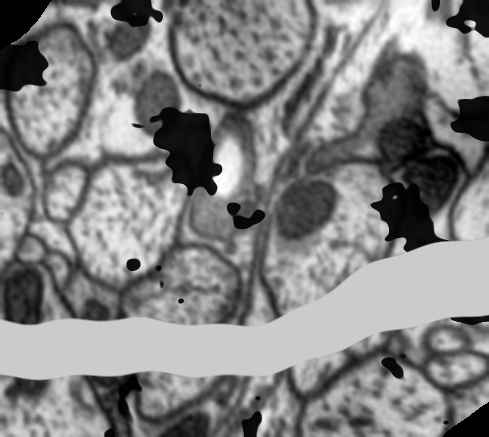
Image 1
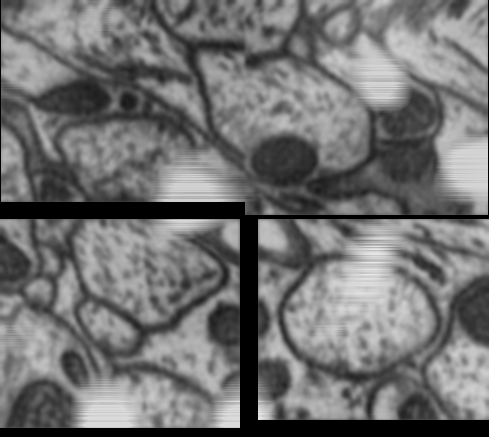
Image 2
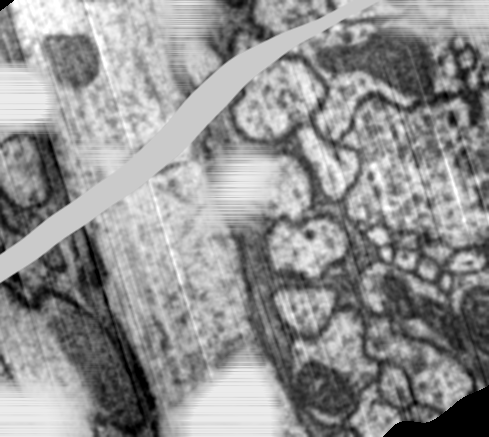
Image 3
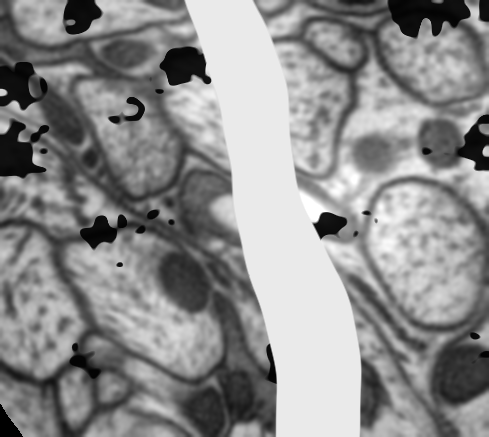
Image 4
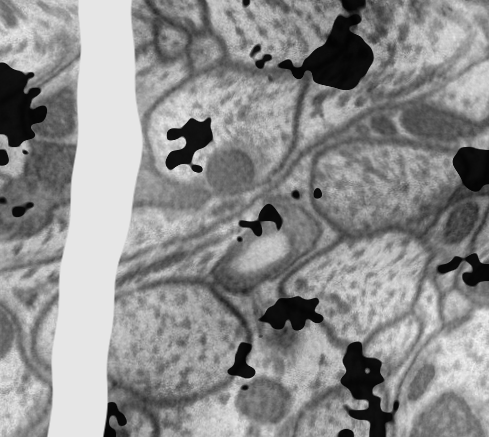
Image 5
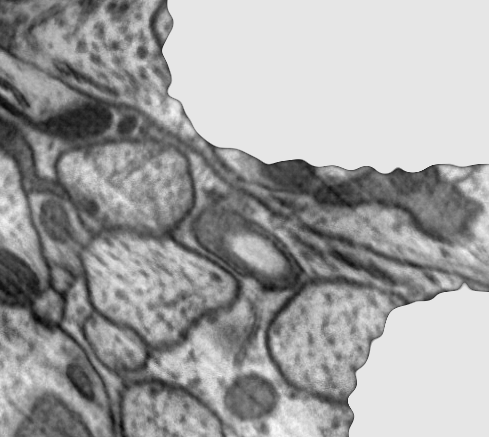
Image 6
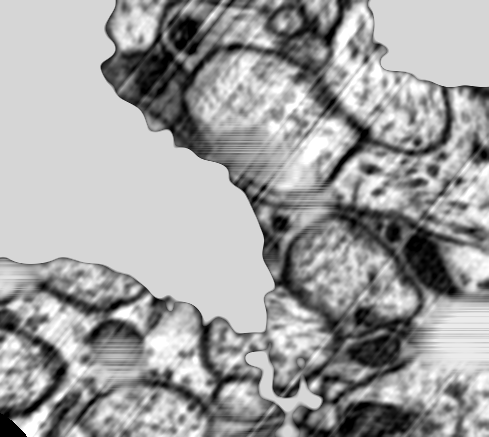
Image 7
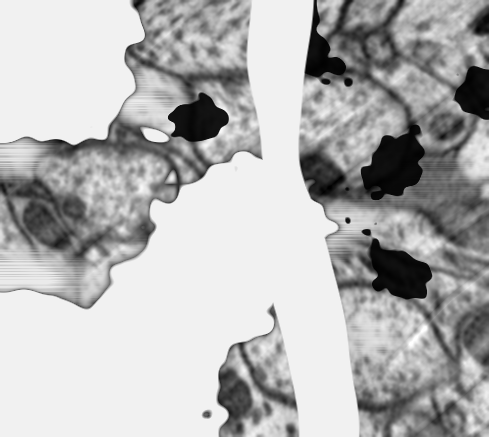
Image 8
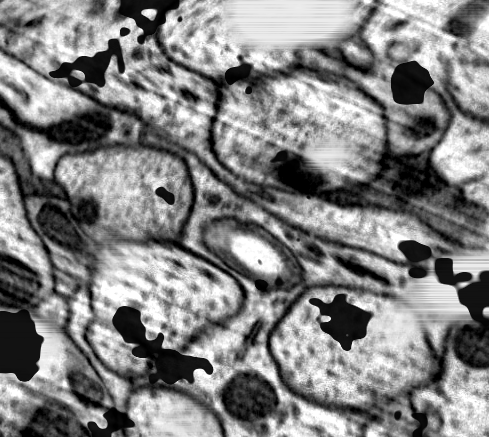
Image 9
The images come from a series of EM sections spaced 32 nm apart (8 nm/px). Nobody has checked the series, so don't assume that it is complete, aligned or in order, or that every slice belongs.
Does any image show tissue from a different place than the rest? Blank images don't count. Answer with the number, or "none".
3

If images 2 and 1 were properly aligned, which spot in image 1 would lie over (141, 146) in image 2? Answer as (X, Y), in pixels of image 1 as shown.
(195, 306)

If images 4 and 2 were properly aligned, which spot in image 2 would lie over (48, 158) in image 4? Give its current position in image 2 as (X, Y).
(108, 58)

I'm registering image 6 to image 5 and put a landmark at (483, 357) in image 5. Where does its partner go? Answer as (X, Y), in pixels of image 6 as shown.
(16, 356)

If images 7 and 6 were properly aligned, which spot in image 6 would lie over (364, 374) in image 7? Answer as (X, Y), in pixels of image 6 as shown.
(50, 249)

